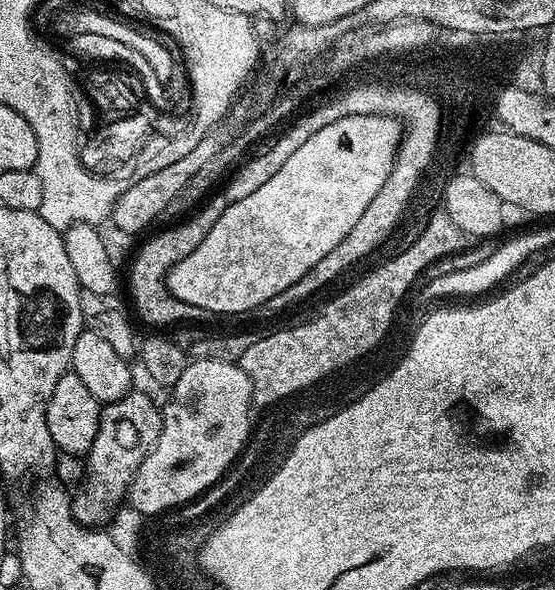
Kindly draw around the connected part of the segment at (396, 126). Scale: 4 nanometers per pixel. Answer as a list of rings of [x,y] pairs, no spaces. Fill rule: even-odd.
[[[379,114],[351,115],[339,119],[335,123],[327,123],[327,127],[319,127],[319,131],[315,131],[315,135],[311,135],[307,139],[307,143],[303,143],[303,147],[298,147],[287,158],[287,163],[283,163],[283,167],[279,167],[275,171],[275,175],[271,175],[271,179],[267,179],[267,183],[263,183],[263,187],[259,187],[259,191],[251,191],[251,195],[247,195],[247,199],[239,199],[239,203],[231,203],[231,207],[223,210],[219,219],[215,219],[215,223],[207,231],[207,239],[203,239],[203,243],[199,243],[199,247],[195,247],[195,251],[191,251],[191,255],[187,255],[187,259],[183,259],[169,268],[168,294],[183,303],[203,307],[212,315],[245,313],[248,309],[256,311],[261,306],[265,306],[273,295],[279,295],[285,288],[291,287],[297,280],[302,279],[307,271],[317,269],[324,262],[327,253],[338,246],[343,237],[355,227],[355,223],[359,222],[359,217],[363,215],[363,211],[370,206],[371,199],[378,194],[383,183],[387,182],[387,177],[391,175],[393,164],[397,159],[397,149],[400,147],[401,136],[402,124],[400,120],[396,117]]]

